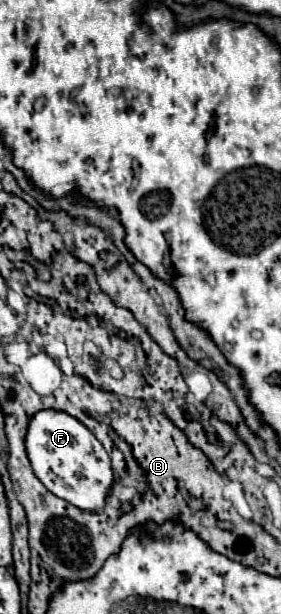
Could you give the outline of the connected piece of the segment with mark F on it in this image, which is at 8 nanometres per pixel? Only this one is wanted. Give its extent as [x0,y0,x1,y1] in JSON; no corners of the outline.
[25,410,113,510]

